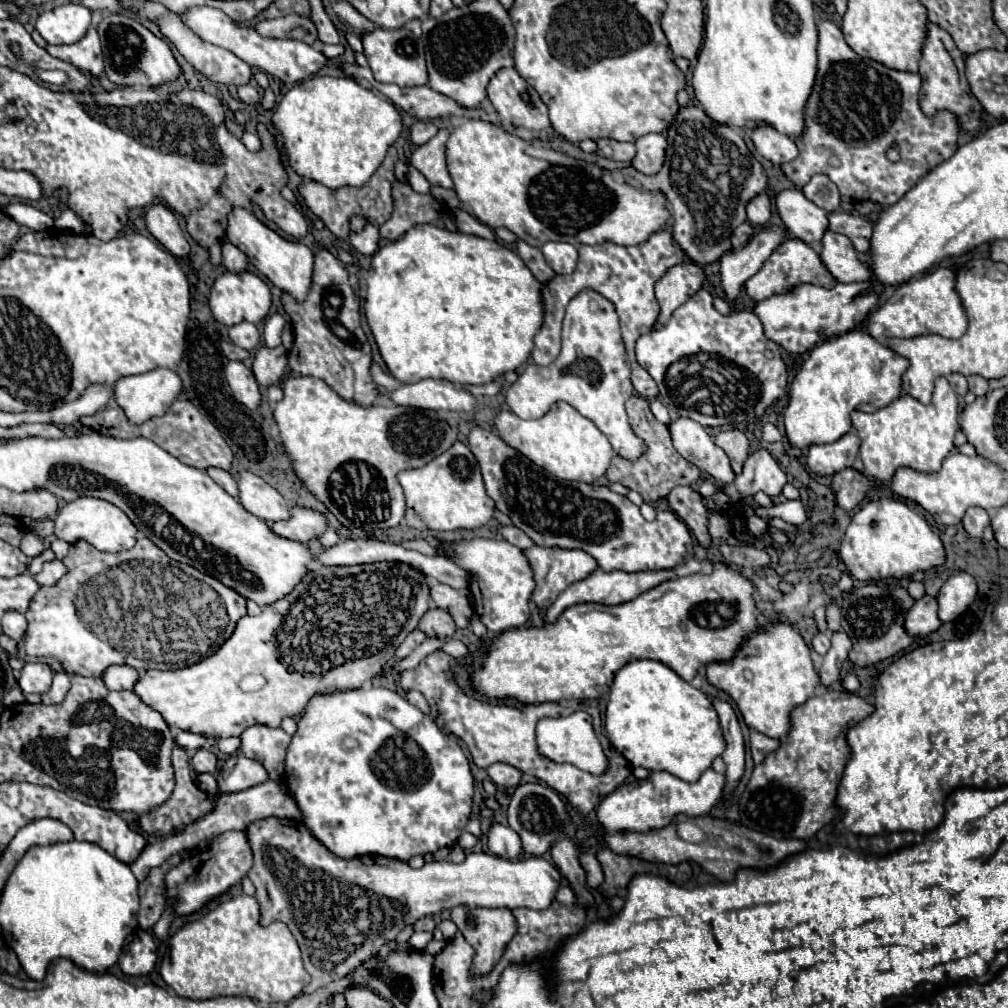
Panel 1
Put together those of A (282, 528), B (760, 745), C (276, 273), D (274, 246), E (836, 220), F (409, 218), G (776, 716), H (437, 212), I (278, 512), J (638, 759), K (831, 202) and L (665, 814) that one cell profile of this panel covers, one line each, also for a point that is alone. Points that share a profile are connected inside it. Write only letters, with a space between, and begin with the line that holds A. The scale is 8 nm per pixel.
A
B
C D
E
F H
G
I
J
K
L

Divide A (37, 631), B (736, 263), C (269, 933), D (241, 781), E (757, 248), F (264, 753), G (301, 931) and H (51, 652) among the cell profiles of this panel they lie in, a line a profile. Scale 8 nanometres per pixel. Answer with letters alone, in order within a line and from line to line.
A H
B E
C
D
F
G

